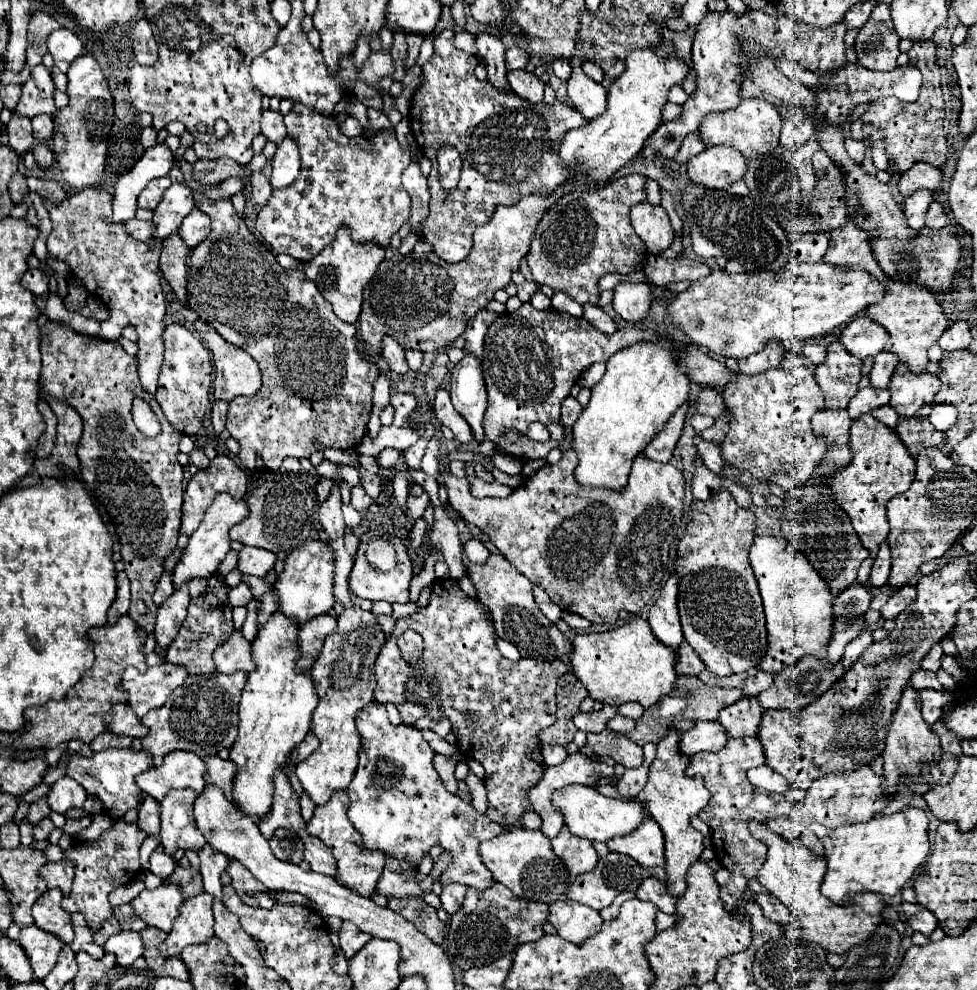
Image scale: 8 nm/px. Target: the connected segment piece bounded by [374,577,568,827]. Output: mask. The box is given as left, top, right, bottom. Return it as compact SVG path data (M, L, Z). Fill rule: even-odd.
M448 577L434 581L426 609L396 623L392 637L376 657L374 671L378 679L374 699L394 703L404 725L432 709L452 719L460 753L478 761L486 771L486 815L502 827L520 825L522 815L532 811L528 791L544 775L538 733L556 721L556 681L568 667L560 659L550 663L526 657L510 661L500 655L488 607L466 595L458 581ZM406 629L414 629L424 639L424 651L414 665L402 659L396 645ZM468 715L474 715L474 719L470 721Z

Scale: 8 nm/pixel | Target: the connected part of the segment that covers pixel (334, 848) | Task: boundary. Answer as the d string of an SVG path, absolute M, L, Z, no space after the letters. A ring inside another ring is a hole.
M336 791L332 793L330 801L316 807L314 811L314 817L308 821L306 829L312 837L318 837L334 855L336 859L336 877L338 881L342 881L346 887L354 889L356 893L364 895L364 897L370 897L378 879L380 879L380 873L384 869L384 863L386 863L386 857L384 853L380 851L370 851L370 849L364 849L364 843L362 843L362 837L360 833L356 833L354 825L350 823L346 811L350 807L350 799L346 795L346 791Z

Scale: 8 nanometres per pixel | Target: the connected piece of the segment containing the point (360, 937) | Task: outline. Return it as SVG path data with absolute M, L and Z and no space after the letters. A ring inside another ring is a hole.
M348 921L342 923L342 929L340 929L340 949L342 949L346 959L354 957L370 939L372 937L362 933L360 929L356 929L356 925L352 925Z

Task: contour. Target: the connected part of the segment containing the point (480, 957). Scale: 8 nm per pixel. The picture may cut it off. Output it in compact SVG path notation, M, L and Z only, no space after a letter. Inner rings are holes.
M494 883L484 893L468 889L460 911L450 917L448 939L444 941L442 949L446 957L452 961L452 965L460 969L488 965L504 955L510 955L520 943L538 941L544 935L542 925L546 923L546 919L548 919L546 903L520 899L500 883Z

